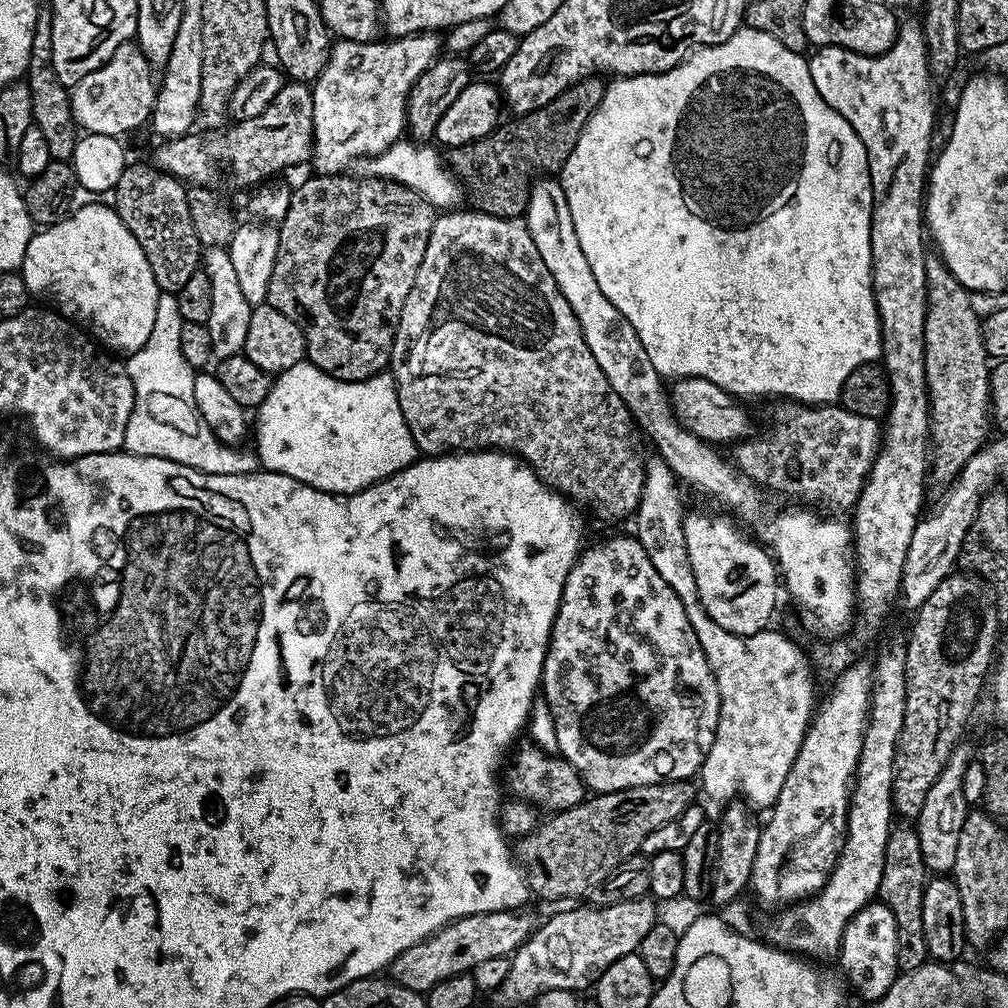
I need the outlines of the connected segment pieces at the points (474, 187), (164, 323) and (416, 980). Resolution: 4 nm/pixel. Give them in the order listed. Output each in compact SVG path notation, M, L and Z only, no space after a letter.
M599 75L587 76L586 79L562 90L562 94L558 94L558 98L546 102L546 106L525 116L516 116L508 121L505 119L490 134L486 134L474 142L466 142L466 146L447 149L446 163L452 175L462 185L467 199L468 196L472 199L471 207L475 211L495 216L519 217L523 217L527 213L534 181L541 174L559 173L560 169L564 167L566 158L570 158L570 154L574 150L580 137L580 131L587 126L596 109L600 107L606 87L605 81L600 80L603 79Z
M161 292L158 298L158 310L154 314L154 330L150 330L150 338L146 346L131 353L126 360L126 367L134 386L134 410L126 426L123 451L132 452L136 456L166 458L170 462L178 462L182 466L190 466L206 474L242 474L257 471L258 457L255 451L239 452L241 450L239 447L223 444L212 433L210 426L206 426L196 404L192 401L190 380L187 375L184 377L184 372L189 371L189 366L186 358L180 356L178 346L178 334L182 334L183 325L184 319L182 314L178 314L178 302L175 295L170 292Z
M528 910L463 916L451 920L445 928L439 928L422 942L410 946L410 950L402 950L402 954L398 954L398 958L394 958L390 965L390 976L396 983L406 986L406 990L427 994L434 986L438 986L438 982L454 978L454 974L472 972L482 966L482 962L490 962L494 958L511 957L527 942L533 931L534 923Z

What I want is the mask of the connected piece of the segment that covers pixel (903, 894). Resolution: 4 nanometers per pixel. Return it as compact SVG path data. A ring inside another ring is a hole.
M895 825L888 834L886 858L883 859L882 880L877 897L894 914L898 930L898 969L900 972L909 972L918 970L918 966L927 964L930 960L926 950L926 938L922 934L922 900L928 871L915 827L901 825Z

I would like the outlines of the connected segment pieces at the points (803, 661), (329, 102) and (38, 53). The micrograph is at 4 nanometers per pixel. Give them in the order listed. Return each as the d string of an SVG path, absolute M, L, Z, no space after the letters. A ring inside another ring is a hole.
M652 454L645 459L644 485L642 486L642 494L640 495L640 504L637 506L634 513L634 521L636 520L634 535L636 539L640 541L642 550L646 550L646 558L650 558L650 562L654 562L654 570L658 570L658 574L662 574L663 580L666 581L666 586L670 586L670 590L674 590L674 594L678 594L678 602L682 602L682 606L686 610L686 618L690 618L690 626L694 626L694 634L698 634L698 642L704 651L704 659L708 661L708 665L714 674L716 685L718 686L718 694L720 695L718 726L716 727L716 733L714 734L714 742L710 746L710 750L704 759L704 765L701 766L698 773L698 780L701 780L701 782L704 783L704 792L712 800L728 802L739 794L753 809L761 810L760 808L764 808L763 810L768 810L775 804L778 794L786 782L786 774L790 774L790 766L794 762L794 758L800 752L800 747L804 741L804 735L808 733L808 726L814 715L814 700L812 704L812 672L814 673L814 668L810 663L809 657L808 660L804 657L803 650L800 649L790 637L783 636L780 632L772 632L773 630L755 632L749 636L739 636L730 630L726 630L722 626L718 626L718 622L714 622L714 618L710 618L710 614L706 614L706 610L700 601L698 582L694 578L694 566L690 562L690 554L688 553L686 538L684 537L684 518L686 509L684 509L683 502L680 501L680 488L682 489L681 481L676 479L676 475L670 470L670 466L666 466L666 462L661 456Z
M435 31L416 32L370 43L337 39L330 48L329 59L316 81L311 85L314 106L313 147L310 166L321 176L341 175L352 162L377 156L399 143L406 130L406 106L411 86L439 57L442 38Z
M41 7L36 19L34 42L30 42L30 62L24 76L30 86L33 125L45 135L53 160L71 161L78 139L78 125L73 118L71 93L58 82L53 70L51 7Z

